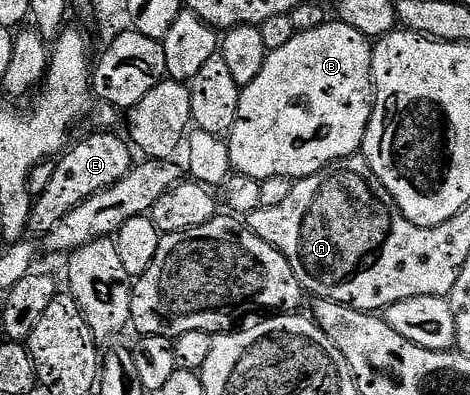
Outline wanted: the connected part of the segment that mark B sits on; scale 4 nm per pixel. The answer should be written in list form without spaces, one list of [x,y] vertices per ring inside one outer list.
[[[332,20],[325,22],[322,26],[313,26],[310,30],[302,29],[294,34],[283,48],[275,48],[268,51],[263,64],[263,72],[251,80],[241,91],[239,96],[239,112],[235,116],[235,124],[231,132],[227,135],[227,143],[230,150],[230,164],[238,175],[251,177],[261,183],[269,177],[287,177],[292,180],[306,178],[312,174],[317,174],[323,168],[327,168],[333,162],[340,162],[342,158],[352,158],[365,145],[365,133],[369,127],[369,121],[373,115],[373,46],[370,39],[364,38],[355,28],[351,28],[345,22]]]

